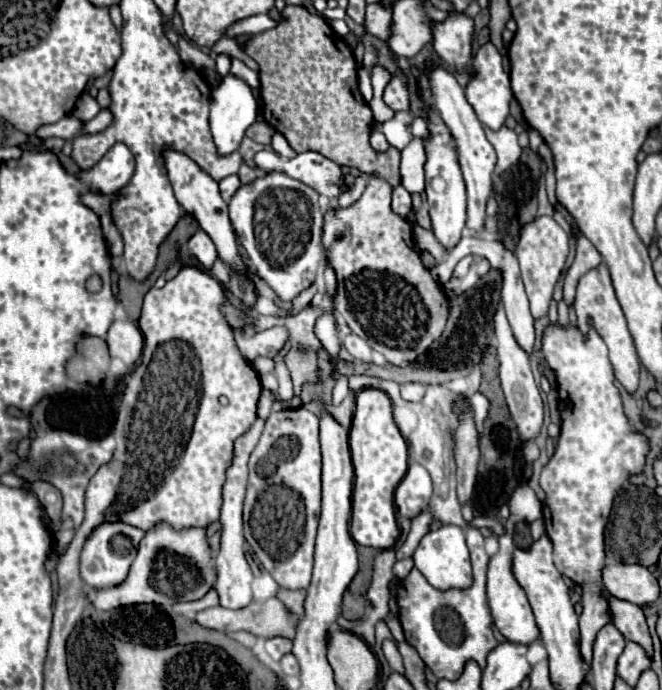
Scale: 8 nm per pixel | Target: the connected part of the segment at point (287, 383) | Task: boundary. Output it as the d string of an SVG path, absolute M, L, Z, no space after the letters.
M275 356L275 364L277 364L277 368L275 368L275 374L277 374L277 378L279 378L279 400L291 400L293 398L293 384L291 384L291 378L289 378L289 372L287 372L287 368L285 368L285 364L283 364L283 356Z

